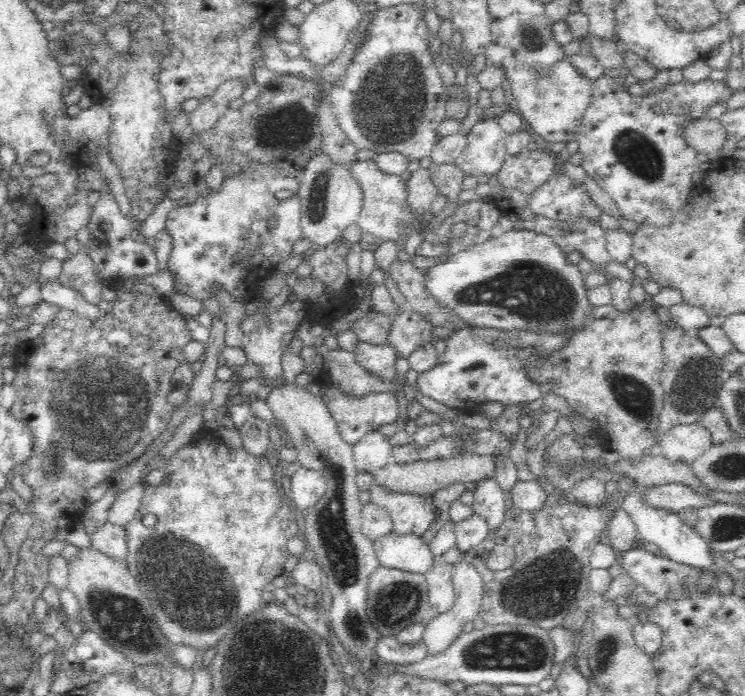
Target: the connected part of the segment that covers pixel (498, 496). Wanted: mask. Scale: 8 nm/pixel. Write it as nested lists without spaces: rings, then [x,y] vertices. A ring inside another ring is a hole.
[[[493,478],[477,482],[474,490],[473,512],[487,522],[488,530],[498,530],[504,524],[508,496]]]

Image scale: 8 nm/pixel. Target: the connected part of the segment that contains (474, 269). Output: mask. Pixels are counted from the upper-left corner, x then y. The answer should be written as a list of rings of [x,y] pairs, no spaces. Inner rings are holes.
[[[510,229],[504,232],[500,236],[490,237],[488,240],[481,242],[480,244],[471,246],[470,248],[455,252],[446,256],[438,264],[434,264],[432,268],[428,268],[425,272],[424,287],[428,291],[428,295],[432,296],[432,299],[442,307],[442,309],[448,309],[452,315],[456,315],[462,323],[467,326],[482,326],[484,328],[504,328],[505,330],[514,330],[514,328],[529,328],[529,330],[543,330],[543,332],[558,332],[558,330],[564,330],[569,328],[573,330],[583,329],[591,321],[592,306],[588,302],[587,290],[584,289],[583,274],[578,270],[578,267],[573,264],[567,255],[560,250],[560,247],[553,241],[553,238],[526,229]]]

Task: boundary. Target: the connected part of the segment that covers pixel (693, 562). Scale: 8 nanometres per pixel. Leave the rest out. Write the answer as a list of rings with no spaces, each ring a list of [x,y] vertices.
[[[642,485],[636,486],[632,494],[626,496],[622,508],[632,517],[636,523],[639,542],[651,542],[655,544],[666,557],[686,566],[698,566],[698,568],[714,568],[716,554],[704,537],[696,533],[695,529],[681,522],[680,515],[669,510],[654,510],[641,502]]]

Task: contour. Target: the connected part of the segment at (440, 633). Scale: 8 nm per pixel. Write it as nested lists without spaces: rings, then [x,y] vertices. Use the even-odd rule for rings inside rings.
[[[458,560],[454,563],[453,593],[455,596],[453,605],[450,610],[439,613],[438,616],[432,618],[426,625],[423,632],[423,641],[426,645],[428,655],[442,654],[469,625],[474,618],[479,616],[479,608],[483,599],[483,580],[481,574],[467,562]]]

